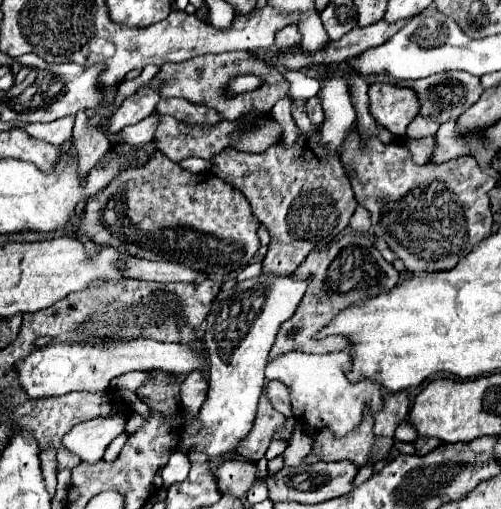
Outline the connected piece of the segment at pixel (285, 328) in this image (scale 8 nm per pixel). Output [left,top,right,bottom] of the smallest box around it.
[271,233,399,355]

